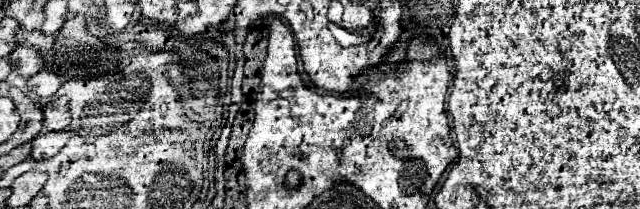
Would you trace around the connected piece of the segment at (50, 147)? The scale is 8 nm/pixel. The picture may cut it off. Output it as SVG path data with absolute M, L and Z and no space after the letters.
M59 131L59 133L41 133L37 135L37 139L33 139L33 157L35 159L45 159L45 157L53 157L59 153L59 149L67 143L67 139L71 137L69 131Z

